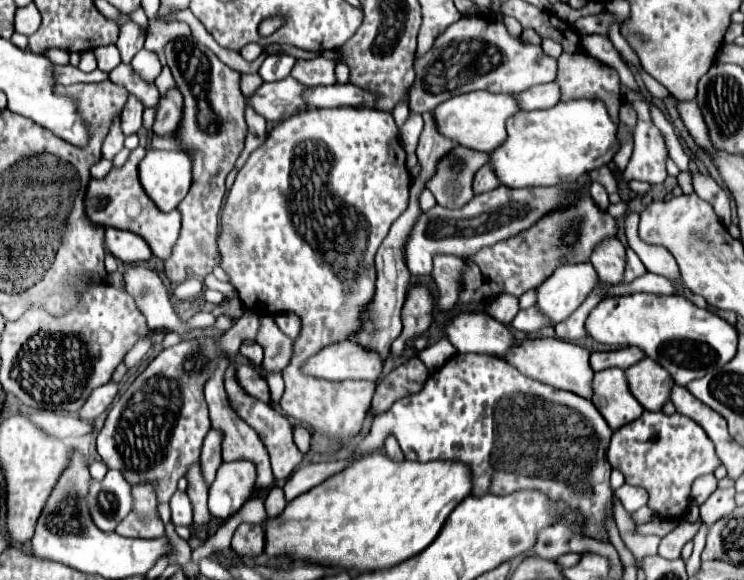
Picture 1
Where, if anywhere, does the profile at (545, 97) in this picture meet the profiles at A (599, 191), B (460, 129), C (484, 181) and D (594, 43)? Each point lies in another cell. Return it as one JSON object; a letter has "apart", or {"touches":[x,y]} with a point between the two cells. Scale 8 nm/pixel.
{"A":"apart","B":{"touches":[519,102]},"C":"apart","D":"apart"}

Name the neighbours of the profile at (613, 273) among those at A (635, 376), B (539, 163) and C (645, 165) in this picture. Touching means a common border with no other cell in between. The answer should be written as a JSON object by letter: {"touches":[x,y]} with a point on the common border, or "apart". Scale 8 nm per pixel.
{"A":"apart","B":"apart","C":"apart"}

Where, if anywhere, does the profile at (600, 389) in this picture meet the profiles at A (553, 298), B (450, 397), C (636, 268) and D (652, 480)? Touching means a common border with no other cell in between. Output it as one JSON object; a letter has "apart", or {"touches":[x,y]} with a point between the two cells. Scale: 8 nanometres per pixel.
{"A":"apart","B":{"touches":[602,415]},"C":"apart","D":{"touches":[630,422]}}

